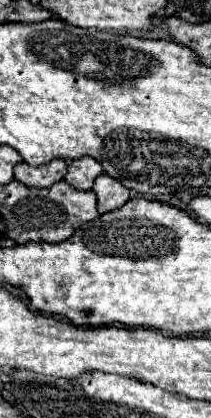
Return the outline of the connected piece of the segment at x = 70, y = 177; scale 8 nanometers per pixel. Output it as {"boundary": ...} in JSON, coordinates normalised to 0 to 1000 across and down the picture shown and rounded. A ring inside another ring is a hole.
{"boundary":[[[384,376],[327,390],[327,414],[308,419],[308,433],[374,457],[422,457],[479,414],[488,400],[469,385],[450,385],[441,376]]]}

